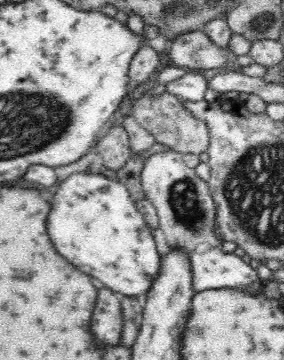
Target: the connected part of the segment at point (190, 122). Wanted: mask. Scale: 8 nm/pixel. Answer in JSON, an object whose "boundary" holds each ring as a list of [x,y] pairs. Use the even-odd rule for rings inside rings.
{"boundary":[[[162,92],[161,94],[145,94],[133,103],[130,115],[148,130],[156,143],[171,148],[181,154],[197,154],[208,152],[209,133],[205,123],[198,120],[194,113],[184,104],[184,100],[176,95]]]}

